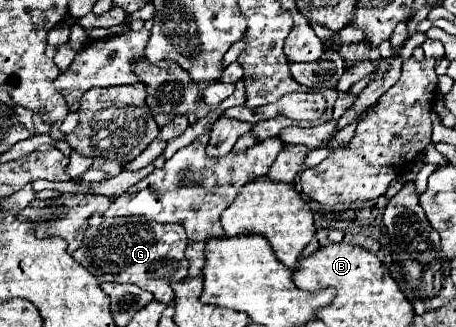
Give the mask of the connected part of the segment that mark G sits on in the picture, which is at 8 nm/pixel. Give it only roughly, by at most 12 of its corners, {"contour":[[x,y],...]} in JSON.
{"contour":[[143,216],[87,228],[73,258],[99,282],[173,302],[185,230]]}

